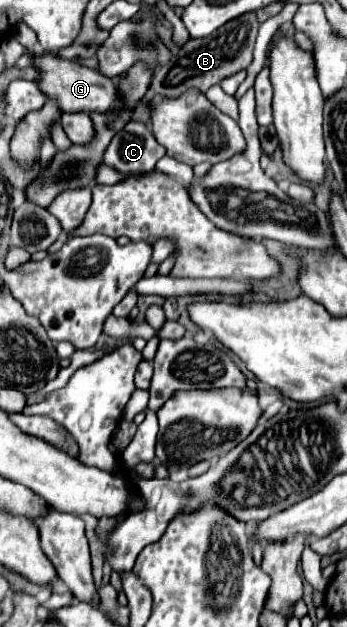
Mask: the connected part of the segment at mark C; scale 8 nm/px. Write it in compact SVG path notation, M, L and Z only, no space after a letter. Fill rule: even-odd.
M130 121L122 131L114 135L114 141L106 147L104 163L118 173L146 173L154 171L156 161L166 155L166 149L152 137L150 127L138 121Z

